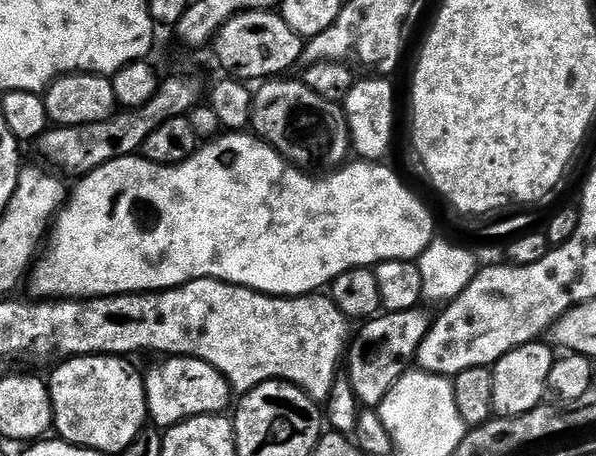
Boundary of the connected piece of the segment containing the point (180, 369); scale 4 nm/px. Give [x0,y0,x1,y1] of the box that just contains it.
[143,355,232,429]

